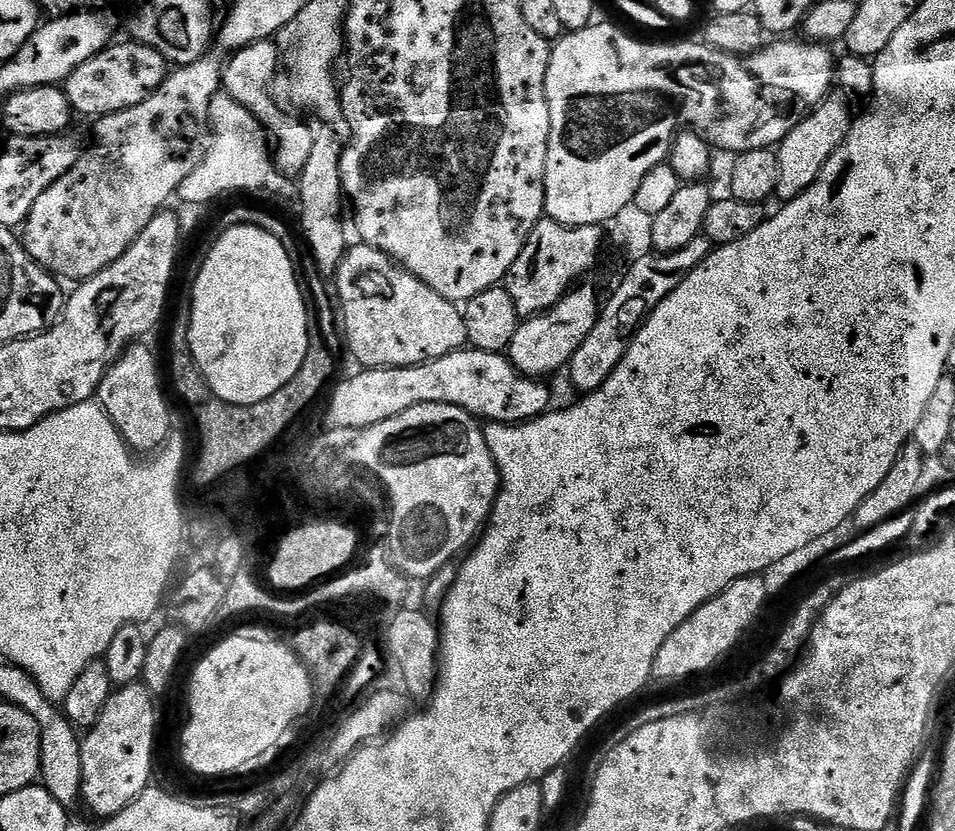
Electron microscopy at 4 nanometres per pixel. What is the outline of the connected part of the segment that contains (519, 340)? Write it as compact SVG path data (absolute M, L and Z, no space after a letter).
M580 288L562 297L553 308L547 312L525 319L520 329L514 334L506 355L522 376L533 378L548 378L551 372L567 369L576 351L594 330L596 320L600 317L602 300L596 297L592 288Z

